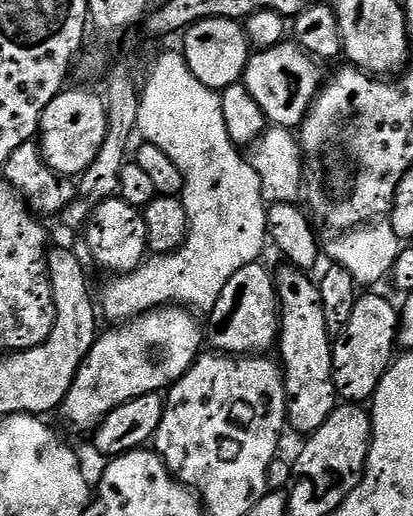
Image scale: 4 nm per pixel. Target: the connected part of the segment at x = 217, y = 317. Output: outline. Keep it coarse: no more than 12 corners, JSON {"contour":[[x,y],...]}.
{"contour":[[239,267],[207,321],[222,355],[261,355],[279,341],[274,274]]}

